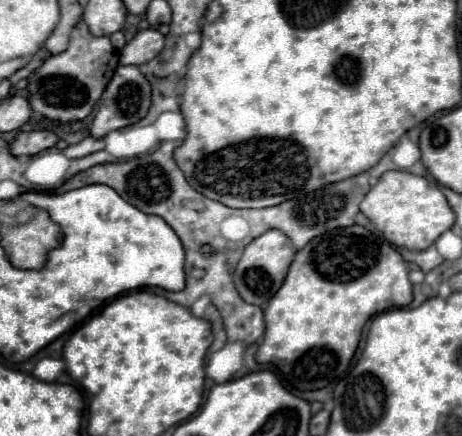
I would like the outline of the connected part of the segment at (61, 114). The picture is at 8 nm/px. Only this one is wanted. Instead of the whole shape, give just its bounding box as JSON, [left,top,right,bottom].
[28,22,118,122]

